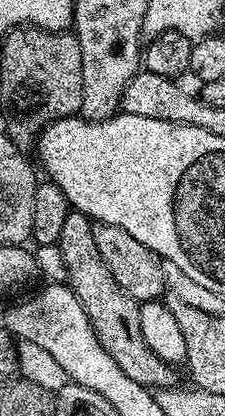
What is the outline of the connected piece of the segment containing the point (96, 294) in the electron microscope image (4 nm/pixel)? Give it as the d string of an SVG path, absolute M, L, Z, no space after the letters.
M70 209L67 221L63 224L63 232L59 235L57 246L62 252L66 265L67 285L83 306L90 318L99 343L106 349L119 368L123 370L136 384L141 384L154 391L173 388L178 385L177 373L174 367L168 366L143 341L143 332L139 332L139 304L111 276L111 268L103 264L103 256L99 256L99 248L95 248L93 227L95 223L83 212Z

